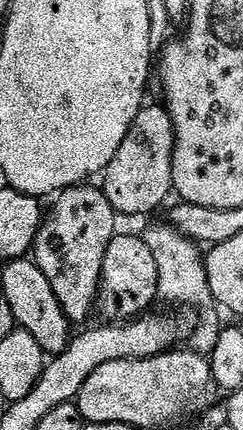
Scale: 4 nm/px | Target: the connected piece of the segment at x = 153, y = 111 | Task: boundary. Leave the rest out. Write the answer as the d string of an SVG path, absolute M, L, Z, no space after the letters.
M145 104L138 111L122 147L114 154L114 159L104 168L102 188L110 207L117 215L144 217L152 213L164 200L173 196L172 159L174 157L174 125L163 104Z

